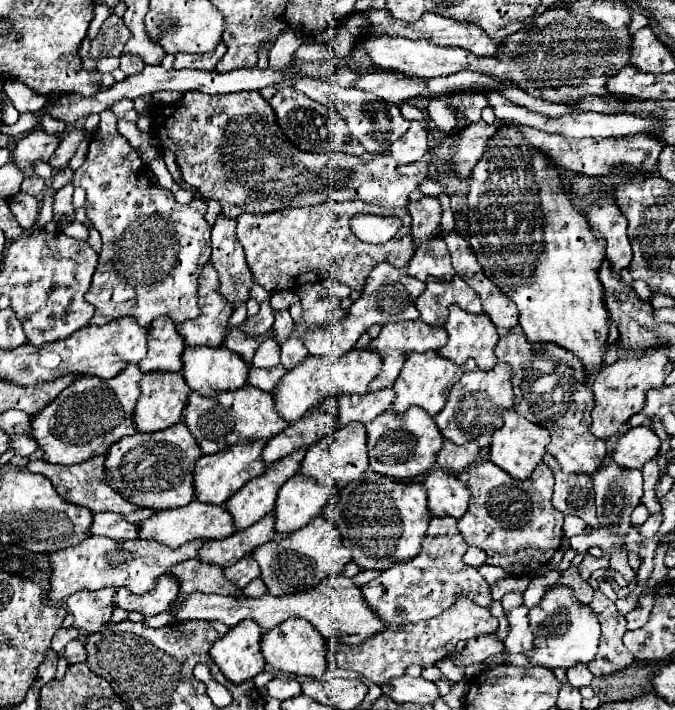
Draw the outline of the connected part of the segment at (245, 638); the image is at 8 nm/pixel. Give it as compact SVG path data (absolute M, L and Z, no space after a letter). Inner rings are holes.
M244 620L214 642L210 656L228 680L240 684L264 670L260 640L262 628L256 622Z

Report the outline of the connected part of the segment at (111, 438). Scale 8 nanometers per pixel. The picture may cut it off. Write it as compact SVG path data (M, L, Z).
M130 364L126 370L122 370L114 378L98 378L98 376L80 376L76 378L68 388L60 392L60 396L48 404L44 410L40 410L36 416L32 416L32 438L36 438L38 446L44 450L44 460L52 464L80 464L96 454L104 454L114 442L118 442L124 436L136 434L134 426L134 406L140 396L140 382L142 372L136 364Z

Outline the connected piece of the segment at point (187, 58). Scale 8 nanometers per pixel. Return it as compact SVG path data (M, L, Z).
M220 42L212 52L206 54L176 54L174 60L174 70L182 70L182 68L190 68L190 70L202 70L202 72L212 72L218 64L218 60L224 56L226 52L226 44Z

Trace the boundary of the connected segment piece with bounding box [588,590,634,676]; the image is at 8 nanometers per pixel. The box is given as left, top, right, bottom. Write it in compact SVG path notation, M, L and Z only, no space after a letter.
M600 590L594 592L590 606L602 624L598 654L588 664L590 672L594 676L608 676L608 674L628 668L634 662L634 658L632 658L632 654L628 654L626 646L622 646L622 636L626 632L624 616L620 616L616 612L614 602L608 600Z

